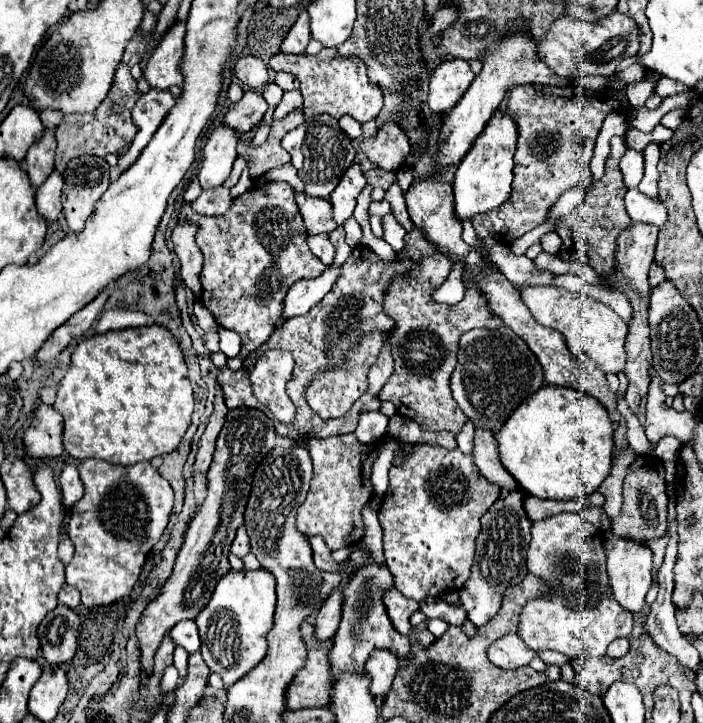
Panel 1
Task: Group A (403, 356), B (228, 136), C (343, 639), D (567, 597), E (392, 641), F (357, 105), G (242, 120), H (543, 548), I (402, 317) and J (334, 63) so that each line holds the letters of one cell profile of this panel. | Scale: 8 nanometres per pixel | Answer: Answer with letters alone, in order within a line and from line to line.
A I
B
C E
D H
F J
G

